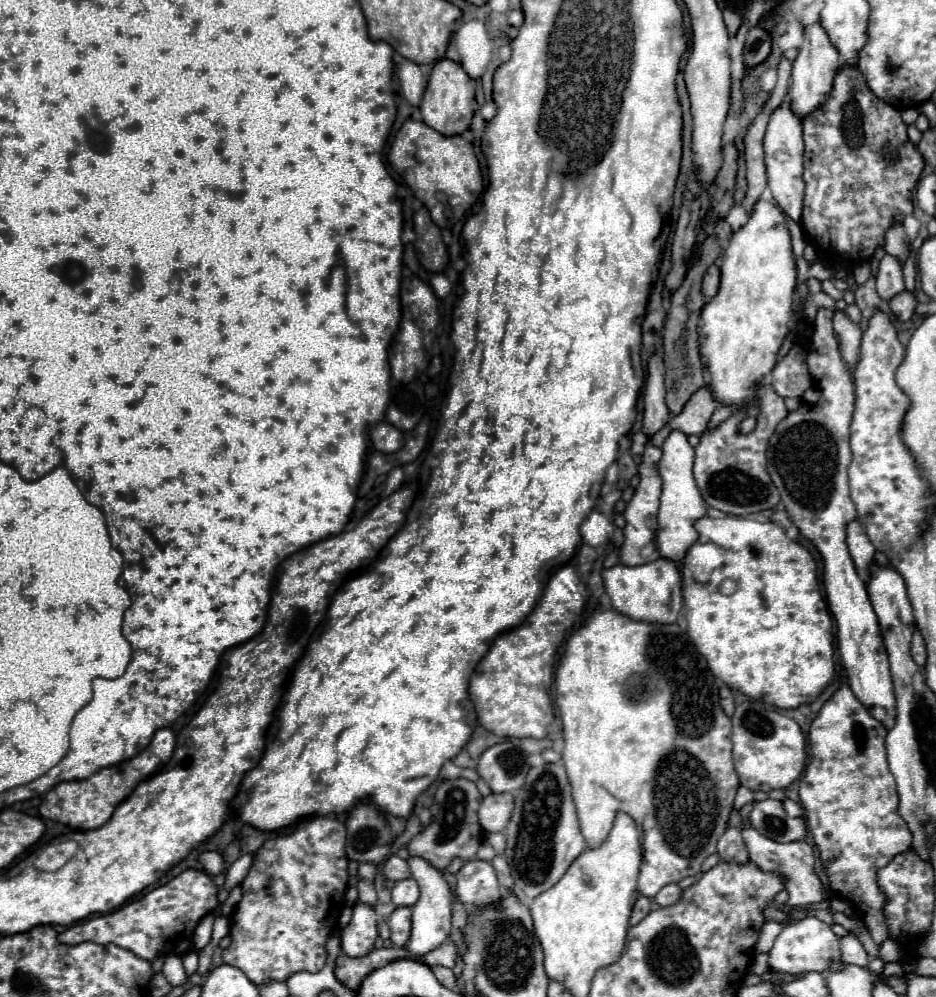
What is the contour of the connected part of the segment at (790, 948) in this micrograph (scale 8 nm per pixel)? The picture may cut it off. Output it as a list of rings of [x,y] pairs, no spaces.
[[[806,916],[796,924],[784,926],[784,930],[776,936],[772,950],[768,952],[768,964],[772,972],[798,976],[804,972],[824,972],[832,966],[832,962],[840,960],[840,940],[830,930],[830,926],[818,918]]]

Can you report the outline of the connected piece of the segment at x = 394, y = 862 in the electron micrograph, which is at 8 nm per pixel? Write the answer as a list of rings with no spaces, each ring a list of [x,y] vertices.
[[[396,854],[388,858],[388,862],[384,864],[384,870],[382,870],[382,872],[384,872],[386,880],[394,880],[394,882],[410,878],[410,868],[408,868],[406,860],[402,860],[402,858],[396,856]]]

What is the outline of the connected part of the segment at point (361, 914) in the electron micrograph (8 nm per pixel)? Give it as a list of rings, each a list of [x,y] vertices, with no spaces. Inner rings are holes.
[[[362,902],[354,904],[354,914],[350,924],[340,930],[340,946],[346,956],[366,956],[374,950],[374,942],[378,938],[374,908]]]

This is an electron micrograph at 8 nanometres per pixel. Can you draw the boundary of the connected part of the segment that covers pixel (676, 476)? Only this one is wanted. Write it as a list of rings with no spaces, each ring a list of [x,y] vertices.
[[[672,430],[662,446],[662,458],[658,462],[658,474],[662,478],[662,496],[658,510],[658,532],[656,544],[662,558],[680,564],[688,552],[688,548],[698,540],[698,532],[694,522],[706,514],[706,502],[696,488],[694,476],[694,448],[688,444],[688,436],[680,430]]]

